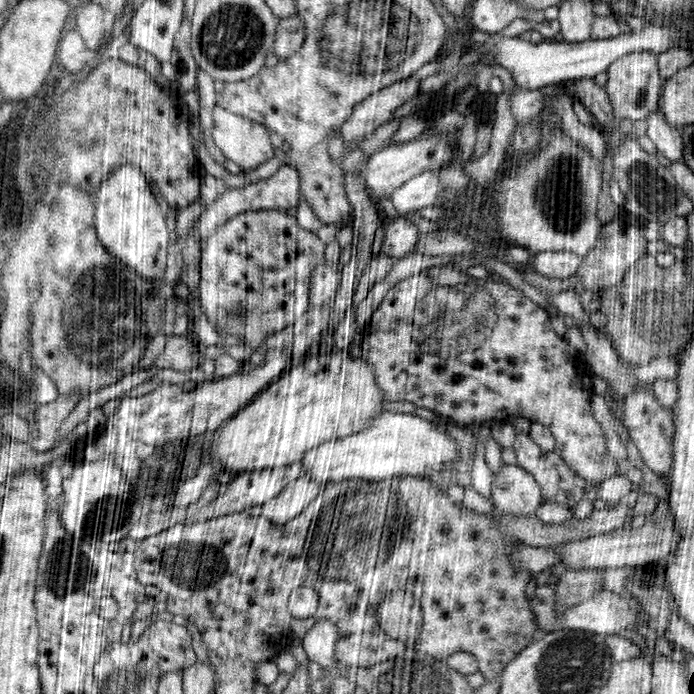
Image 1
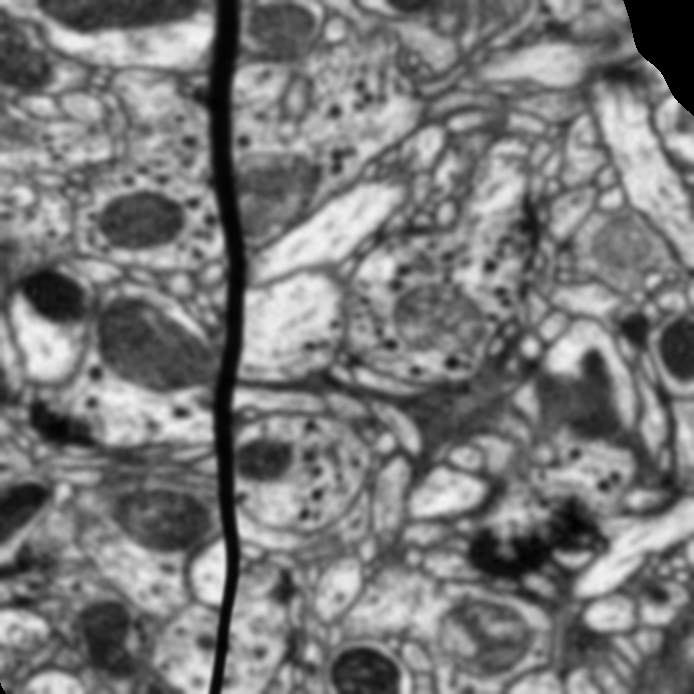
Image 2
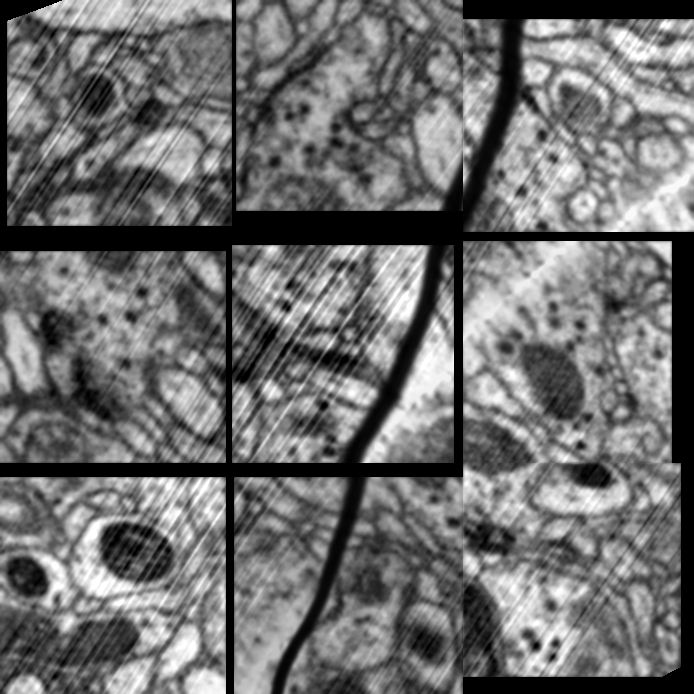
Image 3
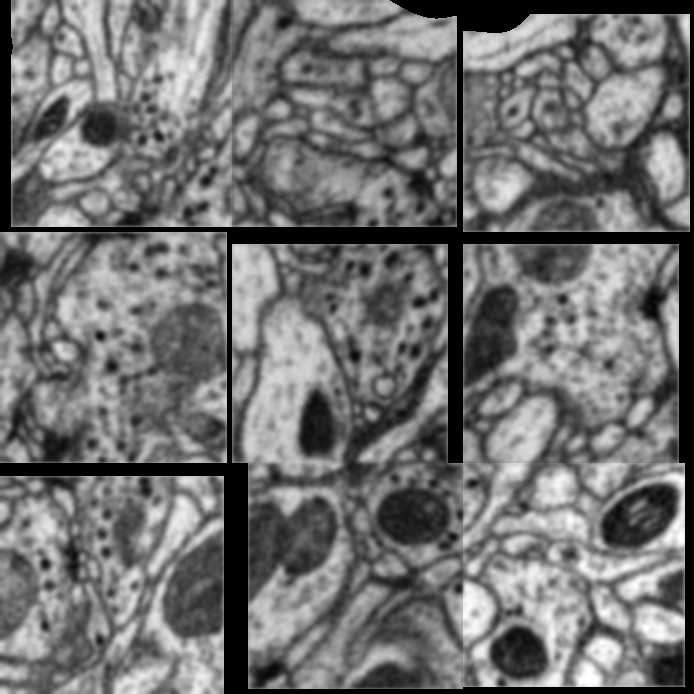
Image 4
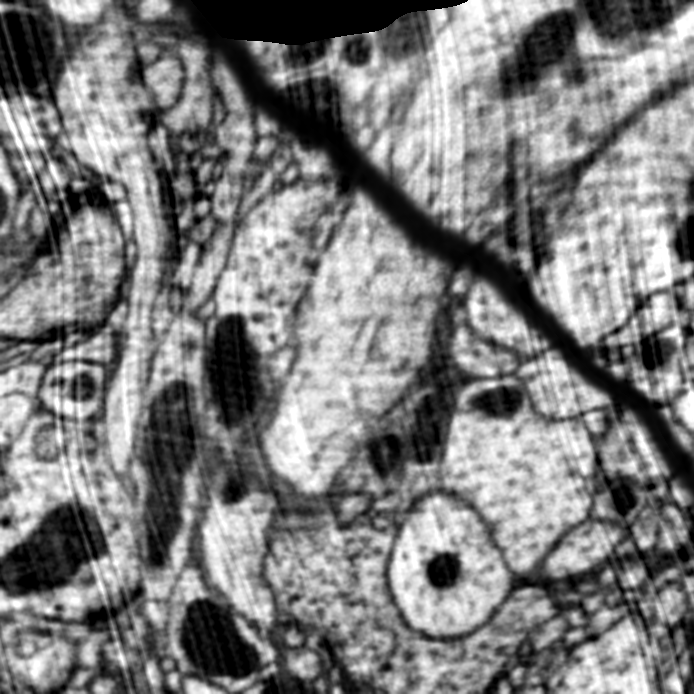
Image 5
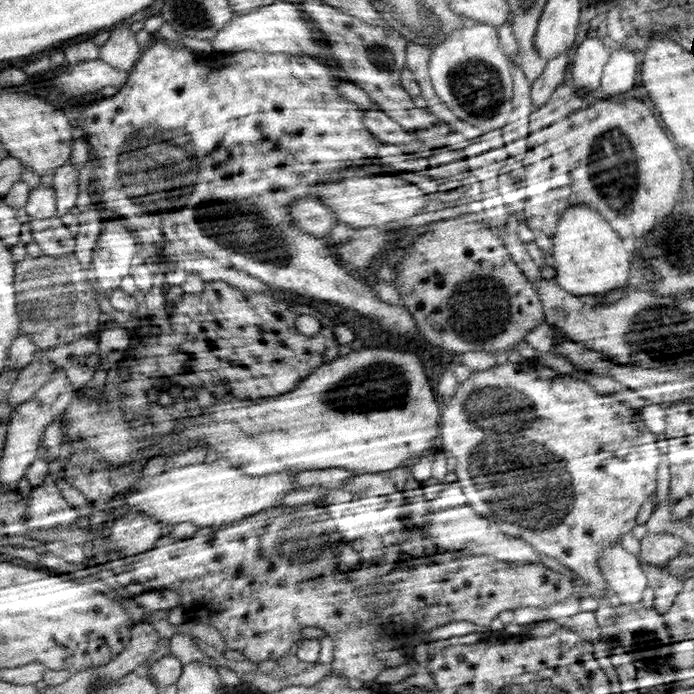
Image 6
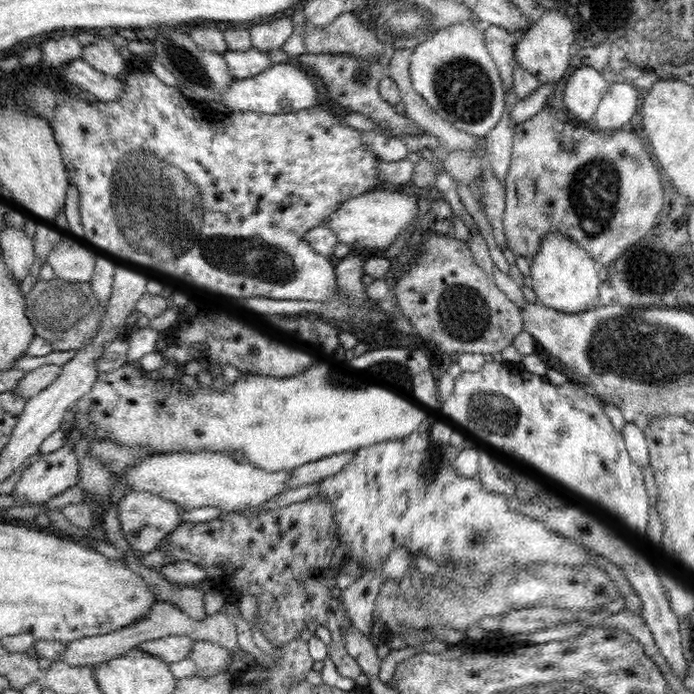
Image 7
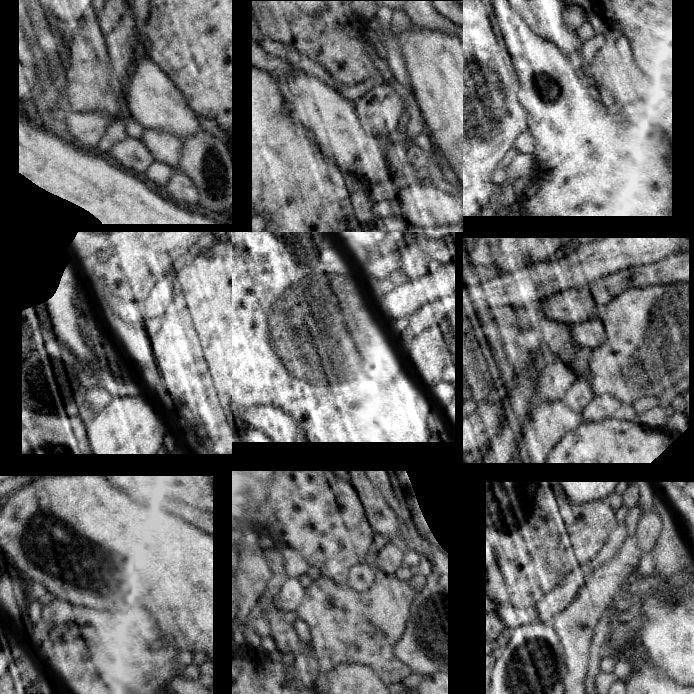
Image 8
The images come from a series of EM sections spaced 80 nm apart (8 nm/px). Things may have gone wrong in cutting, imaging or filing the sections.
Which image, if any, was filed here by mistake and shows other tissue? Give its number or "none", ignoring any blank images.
5

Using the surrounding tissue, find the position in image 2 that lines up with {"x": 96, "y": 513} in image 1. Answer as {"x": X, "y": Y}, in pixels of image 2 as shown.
{"x": 56, "y": 314}

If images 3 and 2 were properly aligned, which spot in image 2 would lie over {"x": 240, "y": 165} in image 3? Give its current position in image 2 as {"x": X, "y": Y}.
{"x": 512, "y": 319}

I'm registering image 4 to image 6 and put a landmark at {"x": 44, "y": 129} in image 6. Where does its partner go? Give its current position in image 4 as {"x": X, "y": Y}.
{"x": 615, "y": 124}

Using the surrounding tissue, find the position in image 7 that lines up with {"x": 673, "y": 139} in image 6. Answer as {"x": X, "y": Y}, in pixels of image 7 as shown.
{"x": 659, "y": 168}

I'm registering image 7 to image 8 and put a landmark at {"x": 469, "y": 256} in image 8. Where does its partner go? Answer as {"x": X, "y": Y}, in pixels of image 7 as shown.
{"x": 141, "y": 356}

